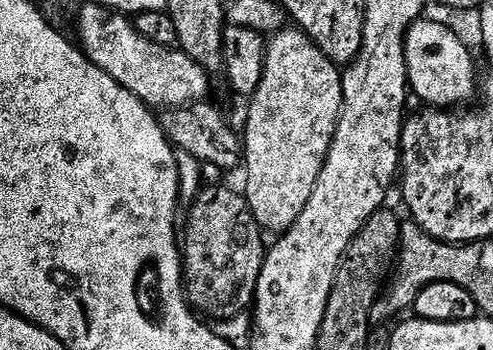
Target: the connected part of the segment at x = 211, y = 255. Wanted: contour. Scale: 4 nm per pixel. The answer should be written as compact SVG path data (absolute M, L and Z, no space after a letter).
M206 189L201 192L200 199L201 201L195 202L189 208L190 220L186 223L186 231L184 227L184 242L180 247L186 297L203 316L206 314L215 315L218 319L230 319L234 315L234 310L245 299L247 302L248 296L258 286L258 275L262 271L264 258L264 243L262 247L264 235L253 216L248 213L245 200L236 193L225 189L219 191Z

